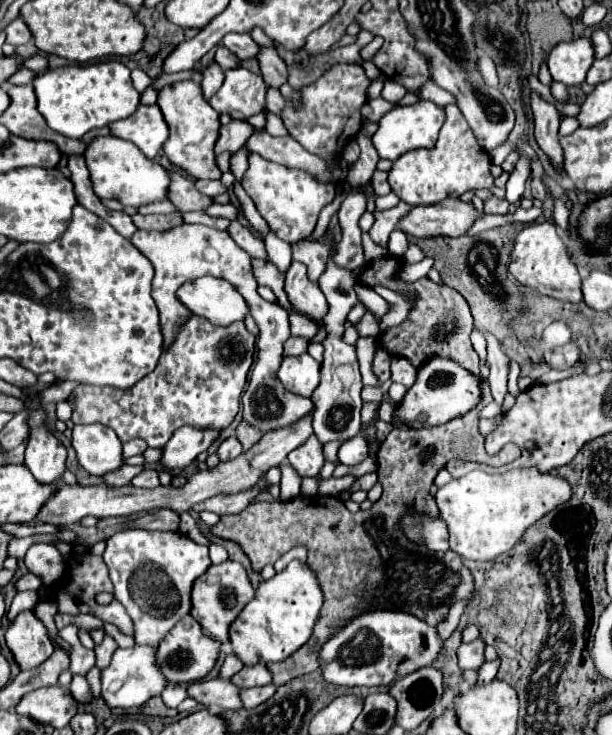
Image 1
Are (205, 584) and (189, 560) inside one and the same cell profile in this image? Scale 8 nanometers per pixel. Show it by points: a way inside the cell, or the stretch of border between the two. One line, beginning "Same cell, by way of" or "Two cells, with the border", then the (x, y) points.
Two cells, with the border (188, 615), (191, 607), (190, 593), (193, 582), (212, 565)

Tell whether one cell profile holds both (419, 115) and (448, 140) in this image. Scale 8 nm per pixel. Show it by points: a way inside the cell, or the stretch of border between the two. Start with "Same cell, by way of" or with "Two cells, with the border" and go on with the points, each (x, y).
Two cells, with the border (392, 163), (407, 152), (421, 148), (433, 148), (435, 146), (441, 126), (445, 121), (443, 107)

